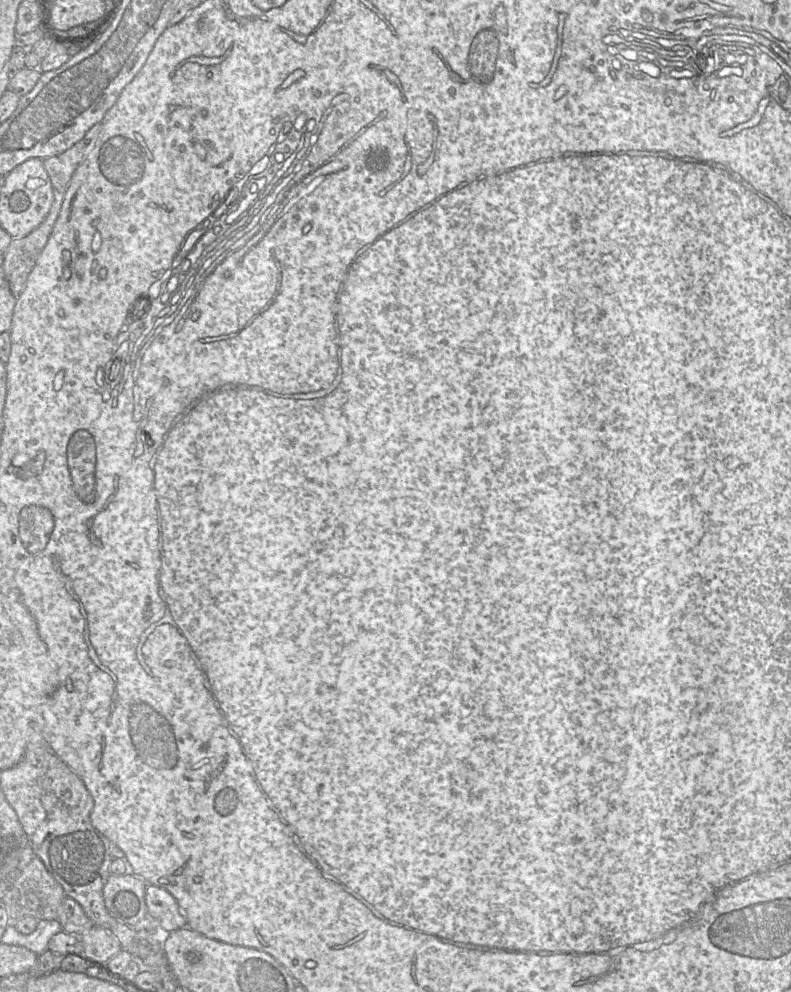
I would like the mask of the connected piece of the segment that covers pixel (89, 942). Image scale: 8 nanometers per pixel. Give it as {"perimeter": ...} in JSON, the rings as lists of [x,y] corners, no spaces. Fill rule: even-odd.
{"perimeter":[[[94,925],[80,936],[86,959],[106,963],[122,950],[119,941],[104,928]]]}

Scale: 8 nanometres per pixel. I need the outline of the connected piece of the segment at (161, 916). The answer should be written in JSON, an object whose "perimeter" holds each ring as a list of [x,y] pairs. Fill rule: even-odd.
{"perimeter":[[[147,885],[145,904],[147,914],[164,930],[172,932],[187,926],[186,918],[177,900],[167,890],[155,885]]]}

